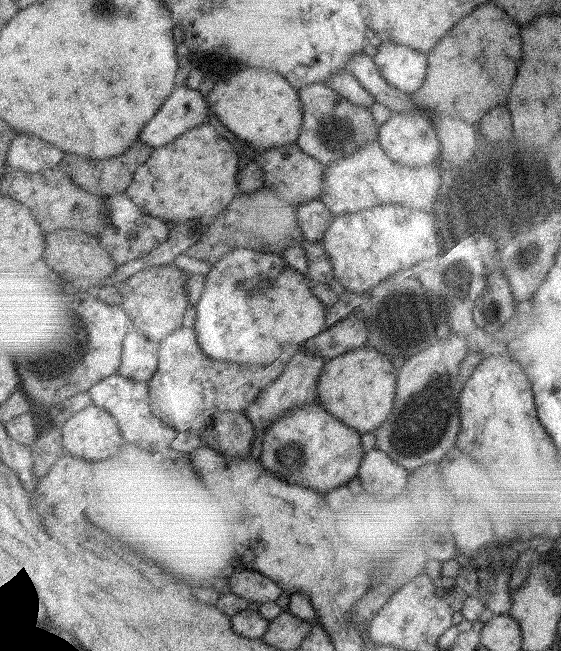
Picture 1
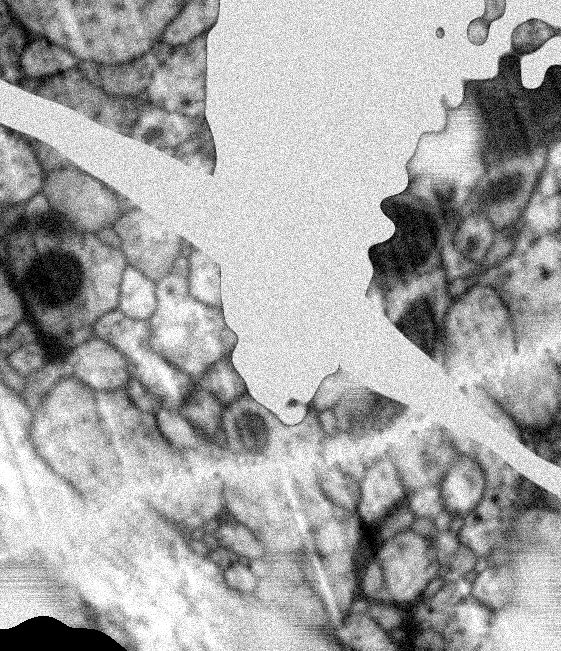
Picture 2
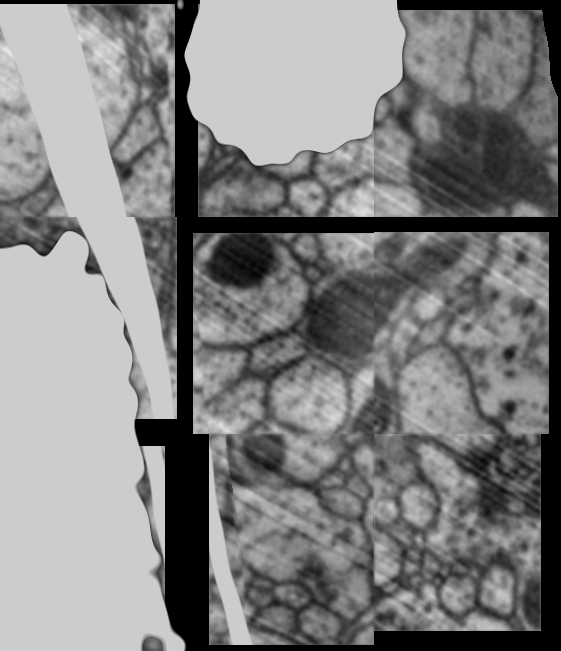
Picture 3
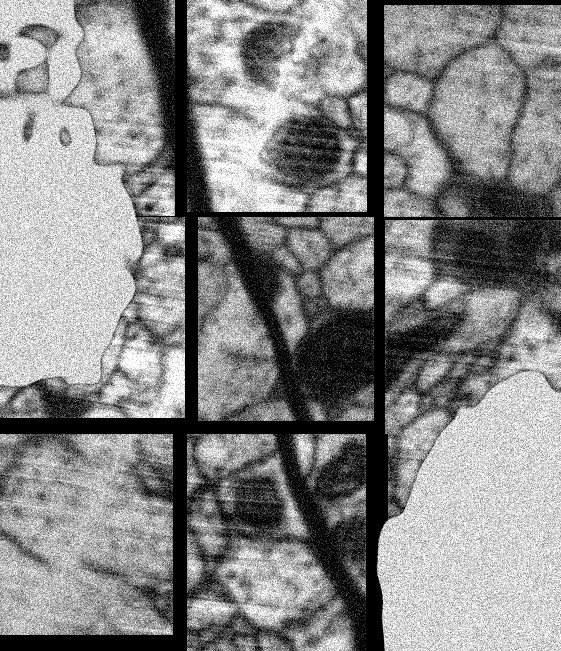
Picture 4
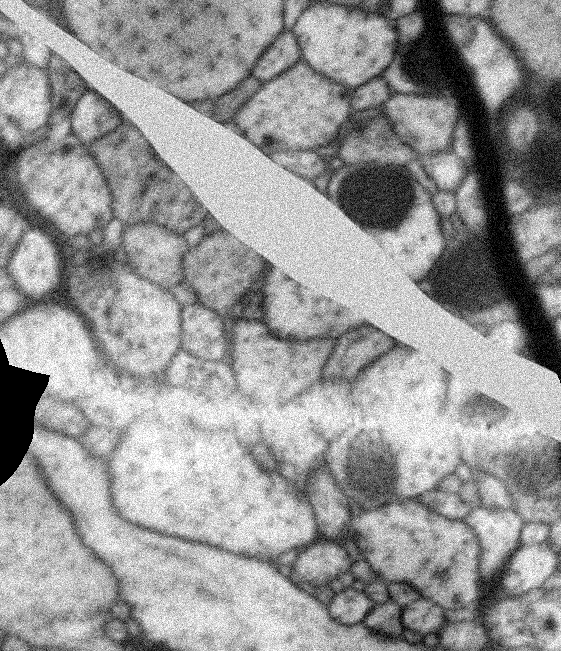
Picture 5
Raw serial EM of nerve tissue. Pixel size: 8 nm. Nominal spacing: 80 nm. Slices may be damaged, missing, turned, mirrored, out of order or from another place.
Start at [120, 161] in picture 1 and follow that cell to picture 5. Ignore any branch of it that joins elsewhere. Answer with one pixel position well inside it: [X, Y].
[217, 111]

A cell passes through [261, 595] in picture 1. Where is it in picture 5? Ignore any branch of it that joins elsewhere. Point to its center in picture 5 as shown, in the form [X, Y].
[323, 561]

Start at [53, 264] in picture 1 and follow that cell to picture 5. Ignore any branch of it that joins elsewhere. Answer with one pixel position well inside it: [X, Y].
[155, 254]

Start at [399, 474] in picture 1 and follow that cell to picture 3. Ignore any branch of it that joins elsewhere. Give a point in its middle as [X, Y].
[370, 464]

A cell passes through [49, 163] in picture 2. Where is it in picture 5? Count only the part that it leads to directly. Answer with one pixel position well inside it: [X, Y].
[140, 190]

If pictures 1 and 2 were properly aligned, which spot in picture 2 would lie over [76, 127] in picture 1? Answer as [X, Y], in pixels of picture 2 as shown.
[91, 31]

